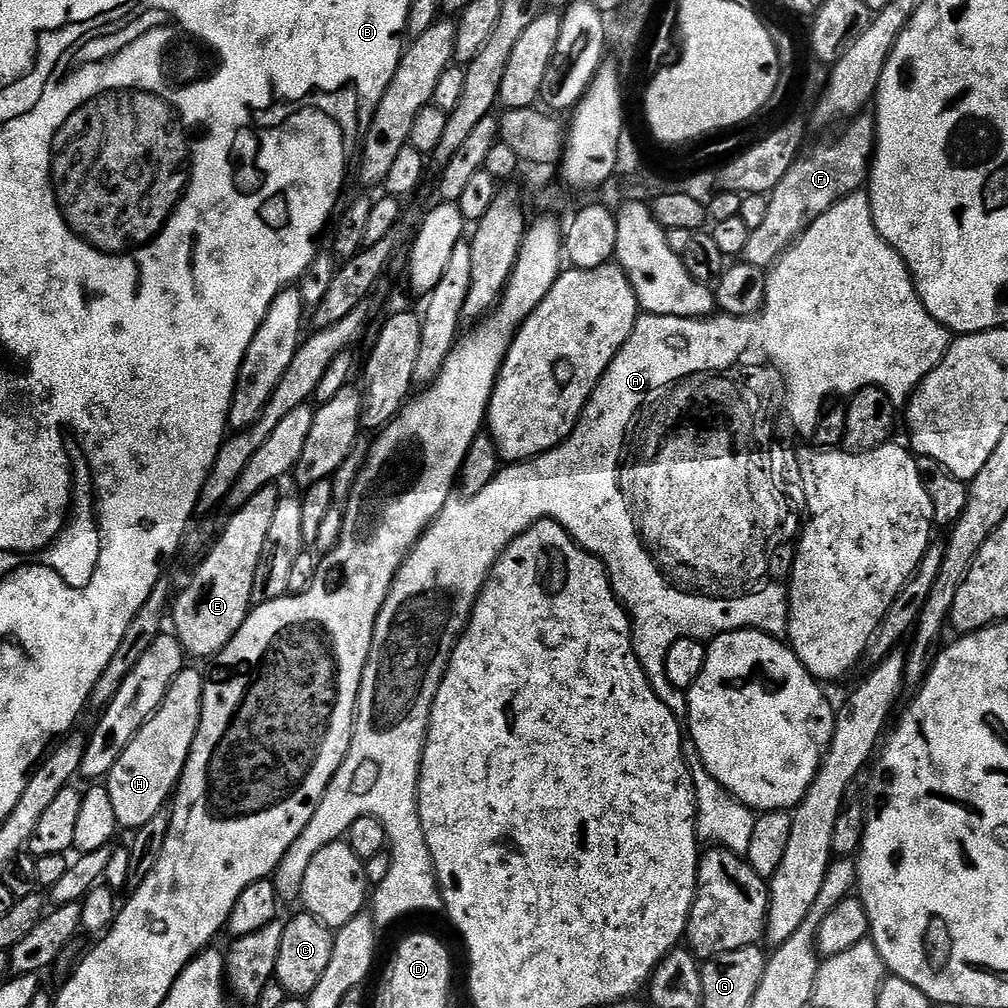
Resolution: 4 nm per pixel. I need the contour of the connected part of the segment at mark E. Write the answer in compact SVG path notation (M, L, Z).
M273 486L258 490L254 498L239 505L228 520L224 533L216 545L204 556L196 573L188 580L184 589L179 589L170 608L170 628L180 639L185 653L192 656L214 658L228 644L228 639L242 626L253 607L252 591L254 574L258 574L258 558L262 558L262 546L266 546L266 533L274 510L278 510L281 489Z

